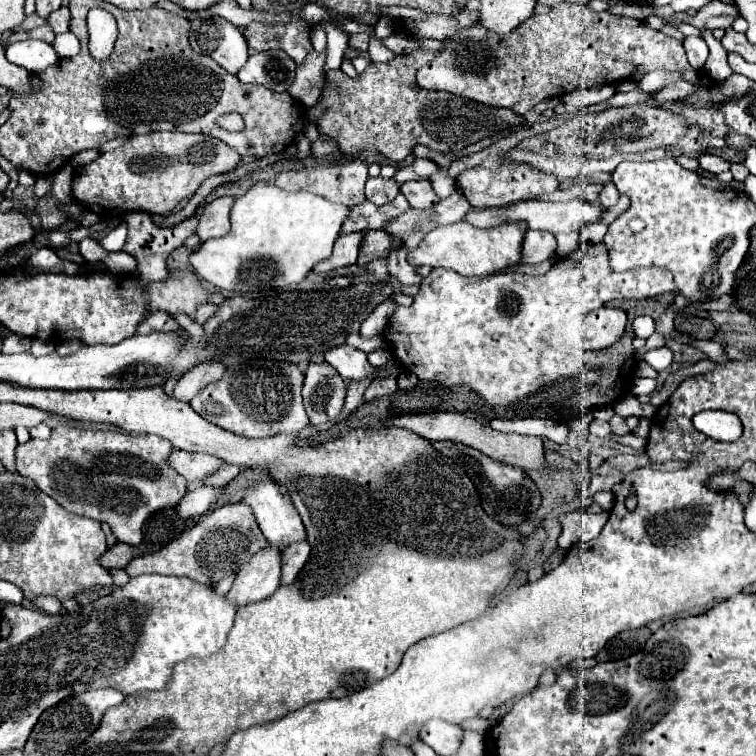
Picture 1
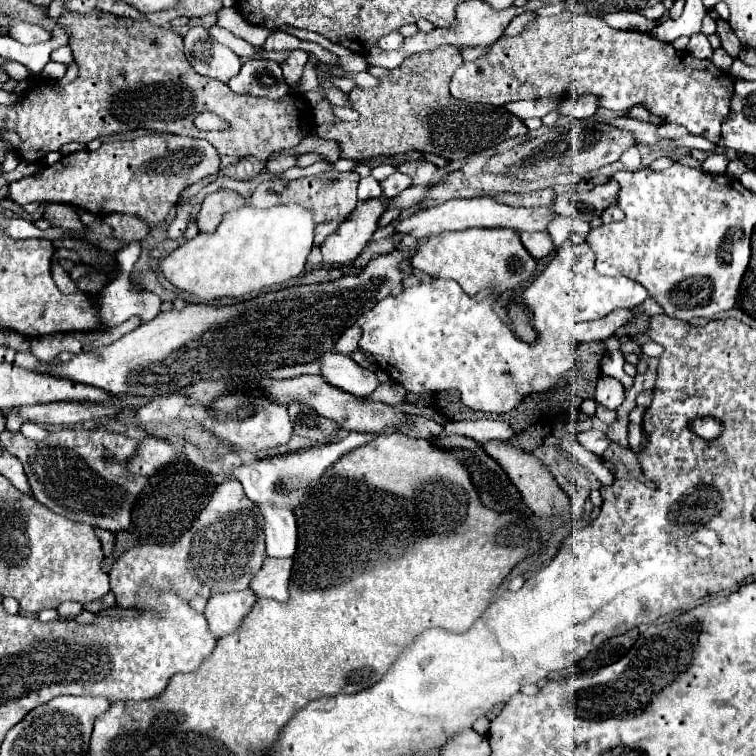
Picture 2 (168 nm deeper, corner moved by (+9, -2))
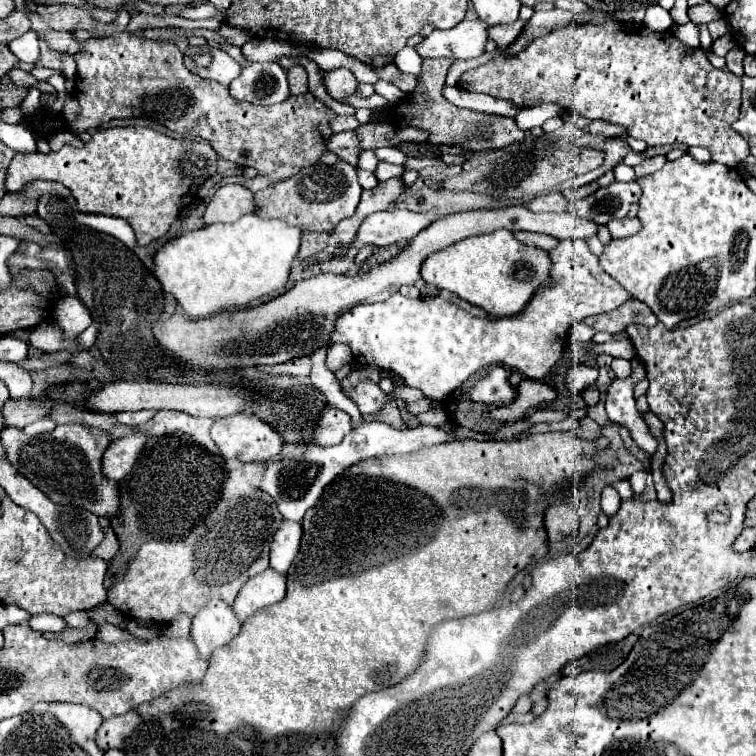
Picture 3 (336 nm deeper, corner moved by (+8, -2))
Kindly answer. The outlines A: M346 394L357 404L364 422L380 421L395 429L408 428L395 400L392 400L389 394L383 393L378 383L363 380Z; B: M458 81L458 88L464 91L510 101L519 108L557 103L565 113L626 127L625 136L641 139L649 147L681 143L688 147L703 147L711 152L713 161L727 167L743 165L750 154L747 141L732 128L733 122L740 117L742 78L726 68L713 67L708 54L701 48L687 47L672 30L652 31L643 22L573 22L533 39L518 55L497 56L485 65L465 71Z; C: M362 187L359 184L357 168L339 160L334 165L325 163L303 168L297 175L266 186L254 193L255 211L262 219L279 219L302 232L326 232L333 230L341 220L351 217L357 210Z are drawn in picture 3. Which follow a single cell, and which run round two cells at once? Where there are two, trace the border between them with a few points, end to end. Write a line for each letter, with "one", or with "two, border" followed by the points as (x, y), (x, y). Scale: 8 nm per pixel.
A: two, border (392, 400), (380, 410), (362, 416)
B: one
C: one

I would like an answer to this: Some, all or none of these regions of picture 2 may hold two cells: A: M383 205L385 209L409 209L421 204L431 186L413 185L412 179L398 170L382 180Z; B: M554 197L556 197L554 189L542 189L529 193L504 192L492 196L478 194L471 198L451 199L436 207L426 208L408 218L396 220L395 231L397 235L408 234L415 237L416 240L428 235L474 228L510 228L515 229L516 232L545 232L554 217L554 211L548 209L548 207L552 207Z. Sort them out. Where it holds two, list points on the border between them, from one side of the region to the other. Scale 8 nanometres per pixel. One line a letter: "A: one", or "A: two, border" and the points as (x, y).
A: two, border (412, 185), (396, 196), (384, 199)
B: two, border (490, 196), (499, 202), (512, 206), (547, 207)

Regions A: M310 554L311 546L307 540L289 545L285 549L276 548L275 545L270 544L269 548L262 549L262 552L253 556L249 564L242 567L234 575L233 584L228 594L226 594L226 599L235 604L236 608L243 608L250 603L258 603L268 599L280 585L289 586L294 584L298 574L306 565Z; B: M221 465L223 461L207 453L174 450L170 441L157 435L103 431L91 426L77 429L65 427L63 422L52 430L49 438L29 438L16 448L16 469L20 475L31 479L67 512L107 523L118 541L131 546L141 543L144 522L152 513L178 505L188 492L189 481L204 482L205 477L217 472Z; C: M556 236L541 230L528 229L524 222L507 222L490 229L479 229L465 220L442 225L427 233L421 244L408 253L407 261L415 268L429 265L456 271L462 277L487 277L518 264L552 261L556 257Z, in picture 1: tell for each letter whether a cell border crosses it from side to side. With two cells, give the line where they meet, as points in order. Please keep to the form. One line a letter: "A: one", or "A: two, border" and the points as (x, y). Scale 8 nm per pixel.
A: two, border (282, 549), (280, 556), (280, 584)
B: two, border (173, 449), (166, 457), (166, 462), (188, 481)
C: two, border (528, 229), (522, 241), (520, 263)

